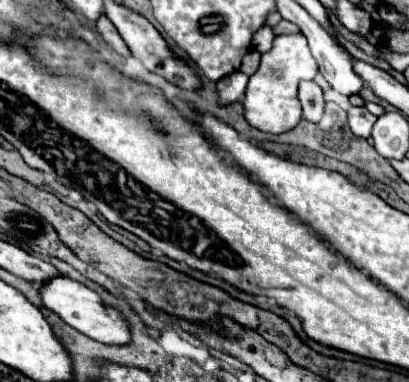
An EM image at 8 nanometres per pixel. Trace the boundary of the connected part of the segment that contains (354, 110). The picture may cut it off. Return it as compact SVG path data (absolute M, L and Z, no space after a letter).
M351 107L349 109L349 127L359 137L367 139L371 135L375 121L377 121L377 117L373 113L369 113L365 107Z

